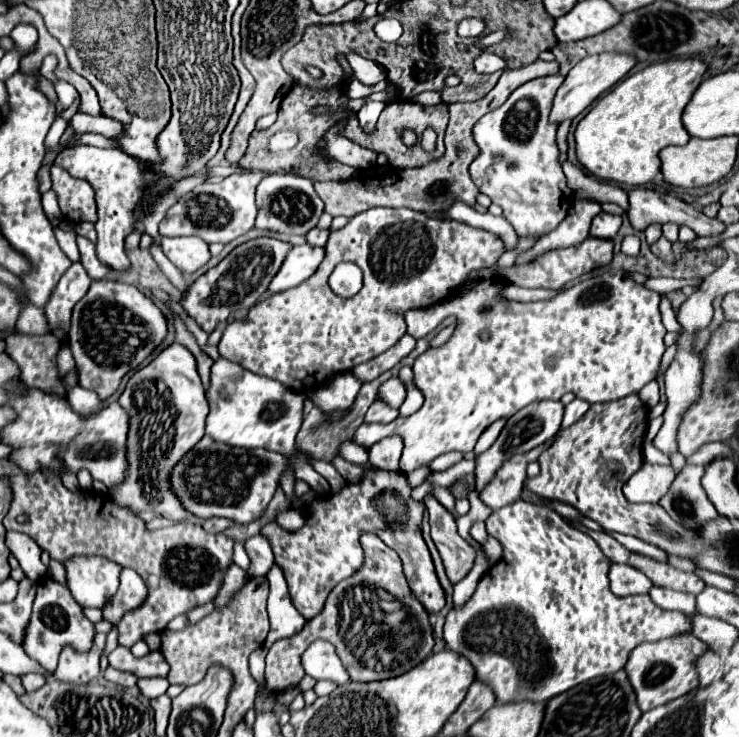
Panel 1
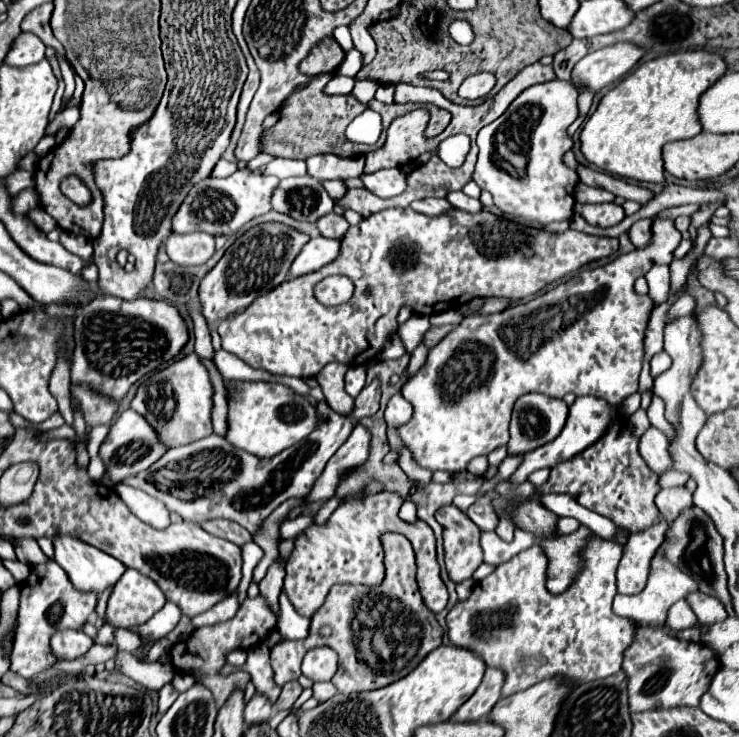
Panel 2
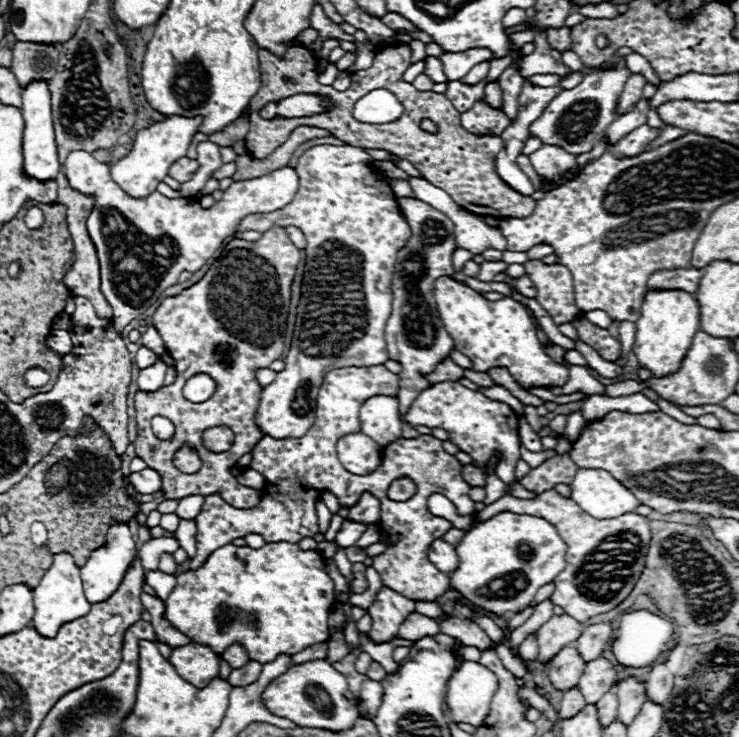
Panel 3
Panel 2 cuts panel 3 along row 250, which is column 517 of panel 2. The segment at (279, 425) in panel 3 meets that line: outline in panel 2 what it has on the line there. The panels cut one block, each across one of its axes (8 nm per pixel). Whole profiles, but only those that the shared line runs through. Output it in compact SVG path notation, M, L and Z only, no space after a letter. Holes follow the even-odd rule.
M656 218L652 222L652 240L646 248L622 254L600 268L584 270L540 298L532 298L530 302L512 306L500 314L464 318L458 328L430 348L424 368L420 368L416 376L402 386L402 396L412 404L414 414L398 432L418 464L432 472L464 472L472 458L488 456L492 450L506 446L512 404L518 396L528 392L540 392L552 398L562 398L568 392L574 396L590 394L612 406L638 392L644 332L648 328L652 298L638 296L634 292L634 282L650 270L652 258L658 256L660 264L674 258L678 242L680 232L674 226L674 218Z

